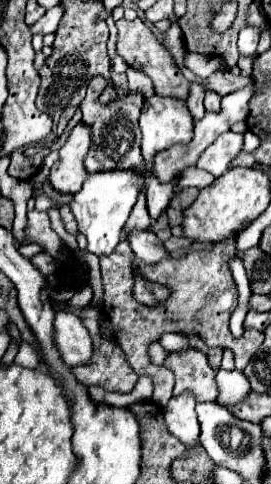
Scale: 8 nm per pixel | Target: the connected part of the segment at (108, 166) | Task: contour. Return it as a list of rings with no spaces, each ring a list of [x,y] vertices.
[[[94,76],[89,82],[86,98],[82,100],[80,106],[66,106],[59,119],[57,126],[57,137],[64,132],[68,122],[73,117],[75,111],[80,108],[84,114],[84,122],[92,124],[92,152],[88,152],[84,164],[88,172],[108,172],[108,170],[134,170],[136,174],[142,172],[144,160],[140,154],[140,126],[138,126],[138,116],[144,104],[144,98],[140,94],[124,94],[118,92],[118,102],[112,102],[108,106],[100,106],[96,100],[100,92],[104,90],[106,80],[102,76]]]

